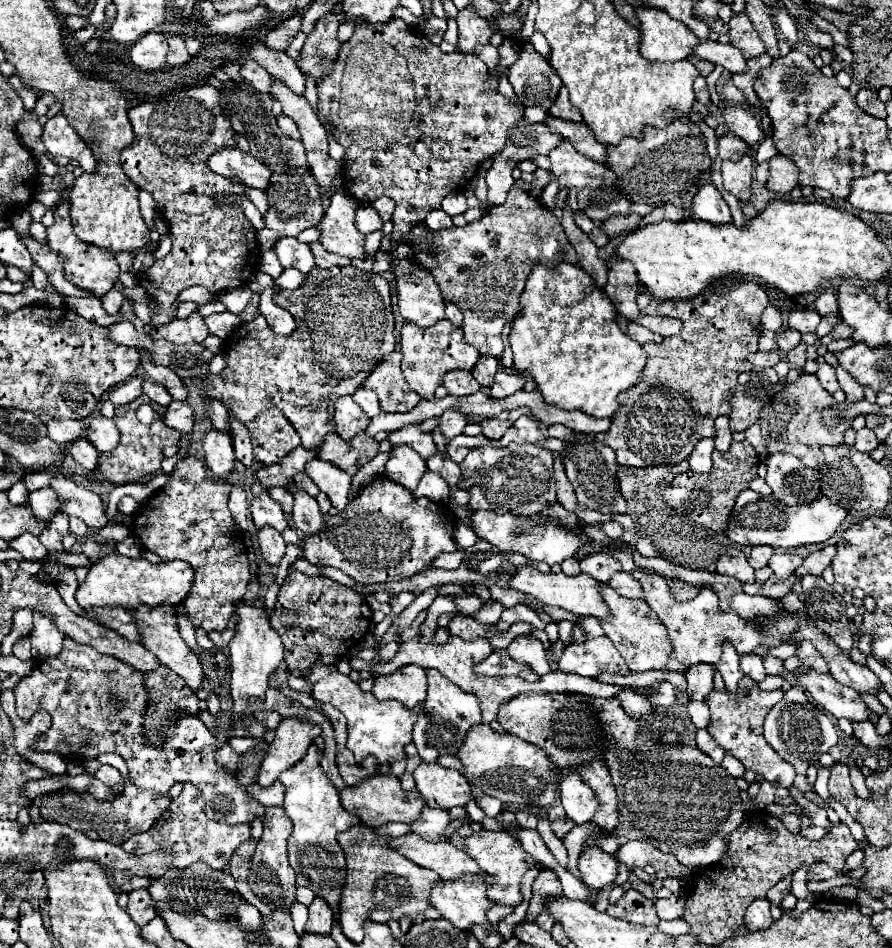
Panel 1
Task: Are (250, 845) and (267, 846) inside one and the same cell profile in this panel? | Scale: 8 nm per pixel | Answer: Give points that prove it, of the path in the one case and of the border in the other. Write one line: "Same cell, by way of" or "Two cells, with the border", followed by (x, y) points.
Two cells, with the border (258, 841), (250, 861), (248, 883), (252, 891), (258, 896), (258, 899), (266, 903), (274, 911)

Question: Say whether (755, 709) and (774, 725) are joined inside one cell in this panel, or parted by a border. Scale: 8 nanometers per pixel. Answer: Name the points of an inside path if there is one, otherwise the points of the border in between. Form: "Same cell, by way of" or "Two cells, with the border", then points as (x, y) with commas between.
Two cells, with the border (784, 693), (782, 699), (766, 715), (766, 720), (763, 724), (763, 734), (769, 746), (784, 761), (790, 763), (797, 774)

